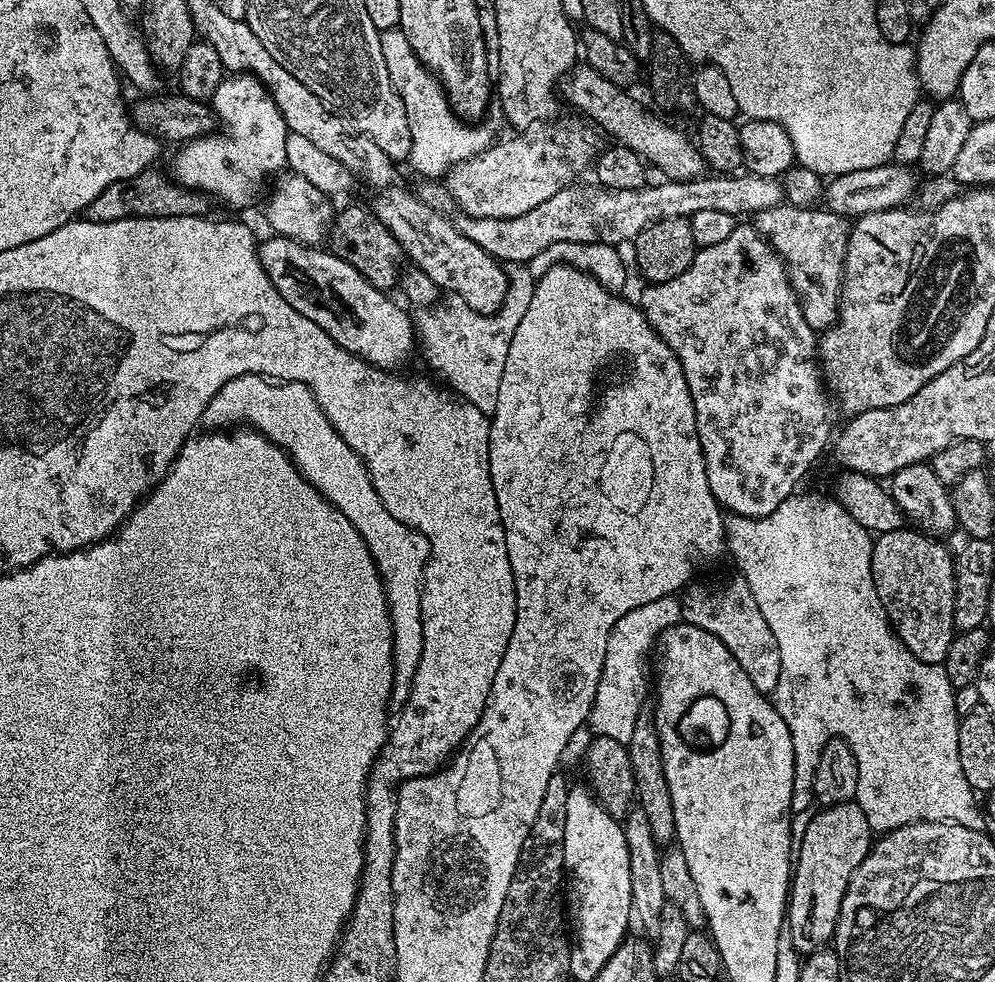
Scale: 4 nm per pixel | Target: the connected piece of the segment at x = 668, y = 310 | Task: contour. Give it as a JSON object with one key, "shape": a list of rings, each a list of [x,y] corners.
{"shape":[[[740,222],[737,223],[734,234],[726,238],[726,242],[718,242],[714,246],[699,249],[692,265],[682,270],[678,278],[670,278],[661,284],[648,284],[645,289],[640,300],[638,299],[638,307],[650,322],[652,329],[668,343],[670,350],[674,350],[682,366],[682,374],[686,374],[686,386],[694,402],[696,429],[714,498],[720,503],[721,509],[727,510],[734,516],[749,516],[755,520],[759,516],[769,516],[771,512],[778,510],[783,500],[788,499],[797,491],[796,483],[811,470],[812,463],[823,454],[827,444],[829,447],[834,436],[834,428],[832,432],[834,400],[822,379],[822,369],[818,363],[818,336],[806,322],[800,298],[792,289],[791,281],[788,280],[787,264],[772,249],[772,245],[761,236],[756,227],[748,222]]]}

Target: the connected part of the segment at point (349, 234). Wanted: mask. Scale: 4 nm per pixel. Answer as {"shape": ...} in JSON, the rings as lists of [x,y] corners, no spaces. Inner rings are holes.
{"shape":[[[352,204],[341,212],[339,209],[332,217],[326,244],[335,256],[350,262],[350,266],[354,266],[354,270],[358,270],[358,274],[370,282],[370,286],[391,293],[399,285],[400,274],[406,264],[404,251],[402,246],[398,246],[398,238],[394,238],[394,234],[382,226],[371,207]]]}

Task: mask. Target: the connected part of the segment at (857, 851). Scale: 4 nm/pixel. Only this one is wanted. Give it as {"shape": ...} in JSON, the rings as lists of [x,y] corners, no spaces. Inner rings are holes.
{"shape":[[[849,802],[846,804],[829,804],[819,809],[820,813],[809,822],[804,828],[804,833],[799,833],[798,836],[798,851],[794,856],[794,871],[792,873],[792,883],[790,885],[790,891],[788,894],[788,910],[786,913],[786,932],[787,935],[792,935],[792,944],[798,951],[804,952],[803,954],[811,954],[813,952],[819,952],[825,947],[824,944],[833,939],[836,935],[836,923],[840,917],[840,911],[842,910],[842,898],[846,894],[846,886],[850,886],[850,878],[854,874],[854,870],[858,870],[858,866],[862,862],[862,858],[866,858],[868,851],[872,849],[874,843],[874,833],[870,822],[866,822],[866,814],[861,810],[855,802]]]}

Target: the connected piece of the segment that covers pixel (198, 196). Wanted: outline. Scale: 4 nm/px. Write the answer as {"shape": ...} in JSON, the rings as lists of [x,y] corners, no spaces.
{"shape":[[[153,166],[144,172],[134,174],[134,178],[126,178],[114,182],[114,186],[106,186],[94,202],[86,210],[87,219],[94,222],[118,222],[130,218],[178,218],[179,216],[203,216],[214,207],[213,201],[205,192],[195,192],[173,180],[167,171],[159,172]]]}

